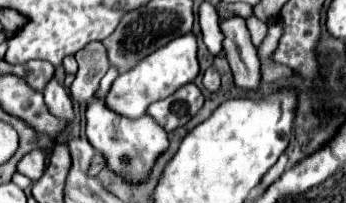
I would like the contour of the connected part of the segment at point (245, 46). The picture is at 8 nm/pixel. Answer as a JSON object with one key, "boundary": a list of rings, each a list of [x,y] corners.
{"boundary":[[[229,16],[219,20],[223,32],[223,50],[229,60],[235,84],[241,88],[257,88],[261,80],[257,48],[251,44],[249,30],[241,16]]]}

